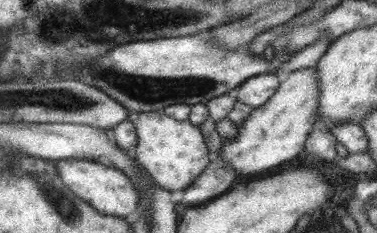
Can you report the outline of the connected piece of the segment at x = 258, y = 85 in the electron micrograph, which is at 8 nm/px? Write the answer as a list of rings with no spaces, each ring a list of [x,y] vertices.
[[[276,73],[258,74],[248,78],[236,88],[237,100],[253,108],[263,106],[277,92],[280,82]]]

